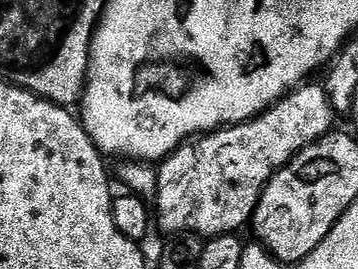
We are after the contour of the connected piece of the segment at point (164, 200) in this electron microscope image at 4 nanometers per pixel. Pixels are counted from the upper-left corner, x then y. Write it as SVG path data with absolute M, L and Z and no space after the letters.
M304 83L290 96L283 97L272 108L267 108L260 116L255 116L244 124L229 124L226 128L217 128L214 132L188 140L162 161L158 165L159 181L153 201L158 231L160 228L166 234L194 232L197 236L210 238L238 233L238 228L246 229L272 174L281 171L302 148L308 148L336 127L334 124L337 113L329 102L326 87L322 83L315 83Z

